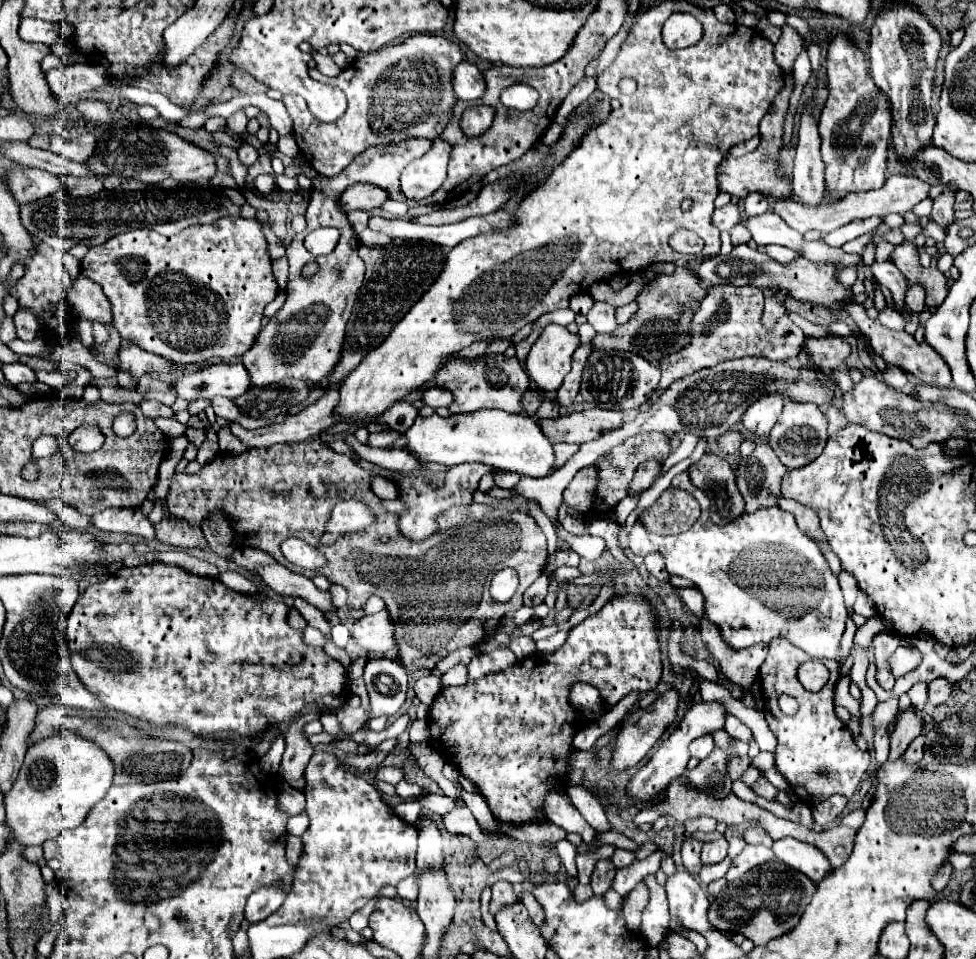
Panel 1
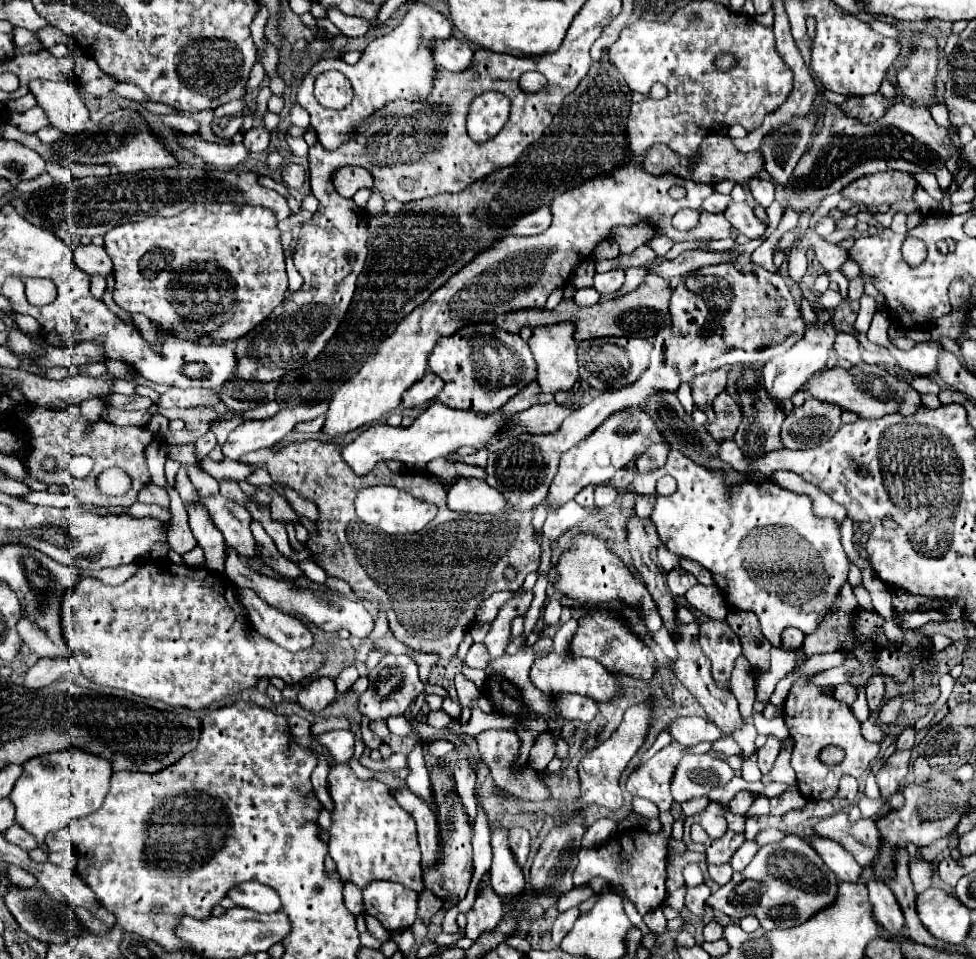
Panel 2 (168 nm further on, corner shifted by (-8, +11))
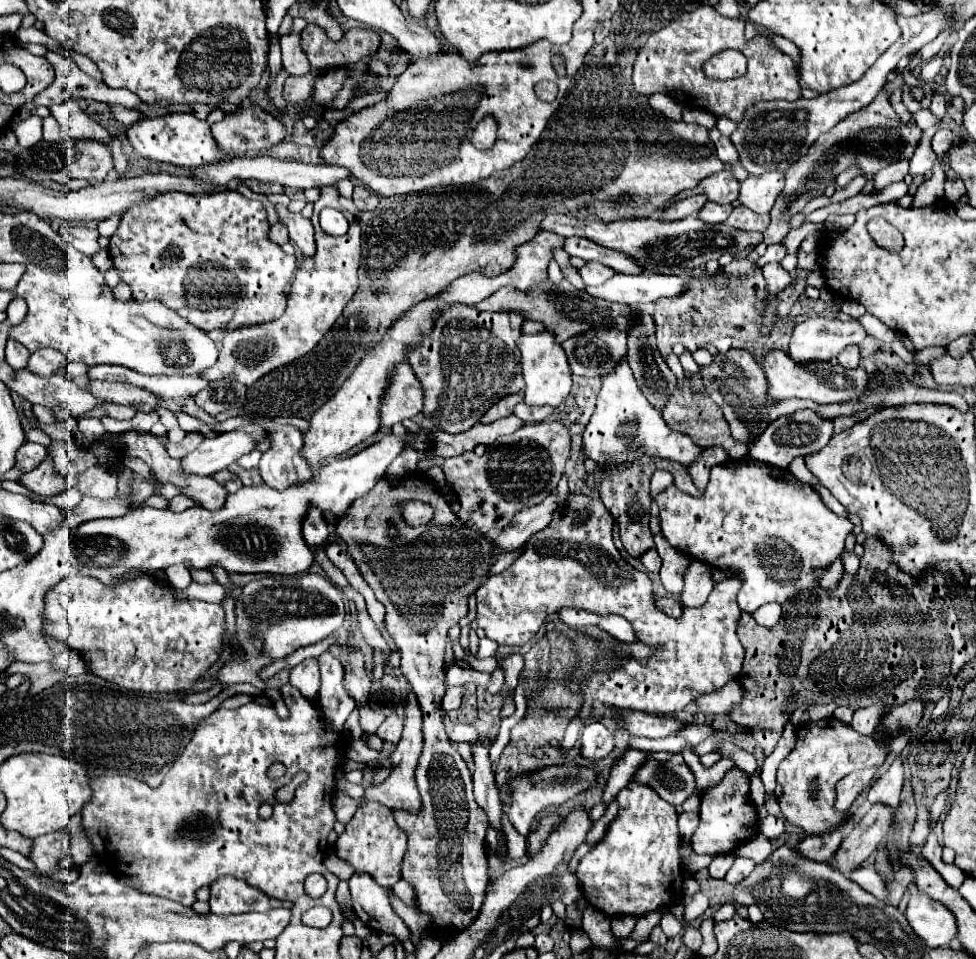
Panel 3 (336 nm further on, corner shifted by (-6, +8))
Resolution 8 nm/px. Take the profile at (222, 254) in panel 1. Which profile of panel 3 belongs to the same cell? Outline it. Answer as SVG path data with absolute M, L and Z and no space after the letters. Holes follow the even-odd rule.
M169 192L169 194L157 196L149 204L135 206L129 212L125 212L125 216L121 218L121 226L111 236L109 254L113 258L115 268L119 268L119 272L121 272L121 280L131 286L135 300L161 300L167 308L175 310L179 316L187 318L191 324L195 324L197 328L201 328L205 332L211 332L211 326L225 326L229 330L235 330L235 328L245 326L245 324L271 322L271 320L279 318L285 312L285 292L287 292L287 286L291 284L293 274L297 270L297 256L287 256L281 250L279 244L273 244L269 240L269 228L271 226L269 226L269 220L267 220L265 206L259 200L249 200L239 192L217 192L217 194L209 194L209 196Z

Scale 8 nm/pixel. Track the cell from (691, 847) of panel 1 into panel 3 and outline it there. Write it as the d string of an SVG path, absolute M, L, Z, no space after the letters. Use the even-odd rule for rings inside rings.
M733 766L717 786L707 788L701 794L699 814L701 814L701 822L691 840L693 850L697 854L709 854L709 856L735 852L743 842L747 842L759 832L757 808L749 796L749 776L737 766Z

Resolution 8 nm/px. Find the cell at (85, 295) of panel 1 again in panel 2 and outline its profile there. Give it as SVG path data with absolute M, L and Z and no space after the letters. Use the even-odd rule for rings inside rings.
M87 245L87 247L77 247L75 249L75 263L79 269L83 269L89 277L103 277L103 279L109 279L111 273L113 273L113 267L111 267L111 259L107 257L105 249L103 247L97 247L97 245Z

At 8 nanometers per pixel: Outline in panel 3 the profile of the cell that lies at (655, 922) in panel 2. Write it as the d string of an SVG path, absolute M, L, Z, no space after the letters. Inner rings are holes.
M615 916L611 918L611 932L619 938L627 938L635 926L637 918L635 916Z

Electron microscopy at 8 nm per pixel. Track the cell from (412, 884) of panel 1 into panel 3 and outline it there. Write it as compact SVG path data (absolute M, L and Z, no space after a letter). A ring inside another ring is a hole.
M355 872L349 880L349 890L355 914L365 926L369 926L371 930L393 934L399 940L409 938L407 926L389 904L389 888L379 886L373 876L365 872Z

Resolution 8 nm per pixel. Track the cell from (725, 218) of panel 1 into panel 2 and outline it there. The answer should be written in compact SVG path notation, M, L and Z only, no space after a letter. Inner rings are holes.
M713 193L711 197L707 197L707 199L703 201L703 209L707 209L709 213L723 213L729 203L731 203L731 195Z

